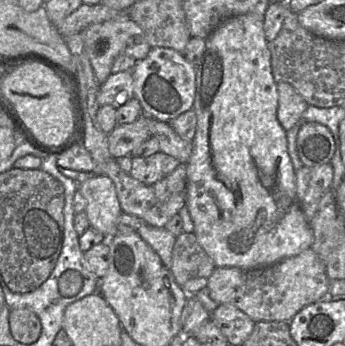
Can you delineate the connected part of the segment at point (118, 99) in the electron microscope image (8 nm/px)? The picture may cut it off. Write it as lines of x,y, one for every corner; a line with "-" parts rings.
132,71
111,74
99,86
97,102
100,106
111,105
118,108
134,97
134,78

